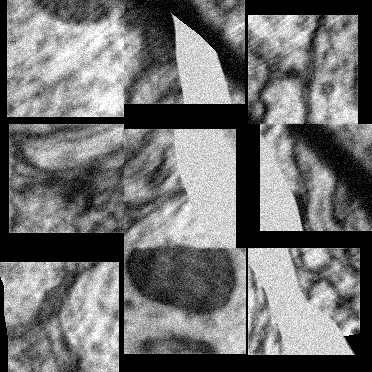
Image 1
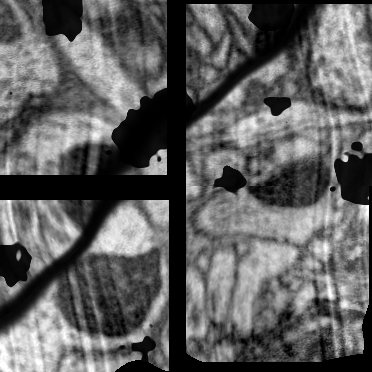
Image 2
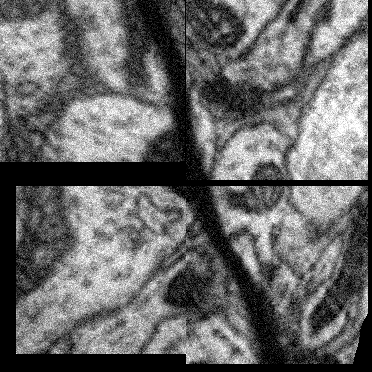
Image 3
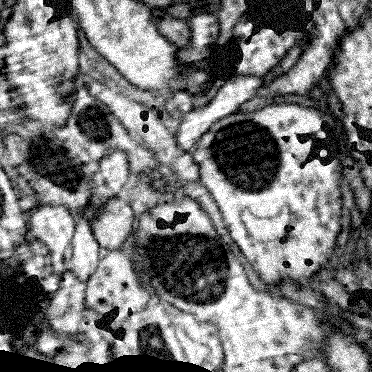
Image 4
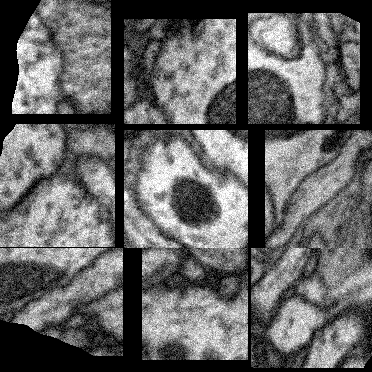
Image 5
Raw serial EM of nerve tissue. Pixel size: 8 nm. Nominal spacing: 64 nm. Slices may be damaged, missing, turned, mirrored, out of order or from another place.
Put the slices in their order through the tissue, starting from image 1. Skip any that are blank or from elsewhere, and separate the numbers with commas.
1, 5, 2, 4, 3

